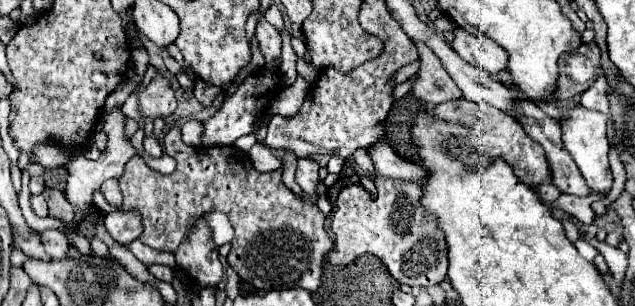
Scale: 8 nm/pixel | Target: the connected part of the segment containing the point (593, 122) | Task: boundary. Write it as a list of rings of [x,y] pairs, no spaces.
[[[573,106],[569,110],[561,110],[561,128],[563,128],[563,144],[567,148],[567,152],[573,156],[577,168],[581,170],[583,178],[587,180],[587,186],[591,192],[599,192],[599,194],[609,194],[611,186],[613,186],[613,174],[609,168],[609,142],[605,136],[605,124],[607,118],[601,112],[595,110],[587,110],[583,106]]]

